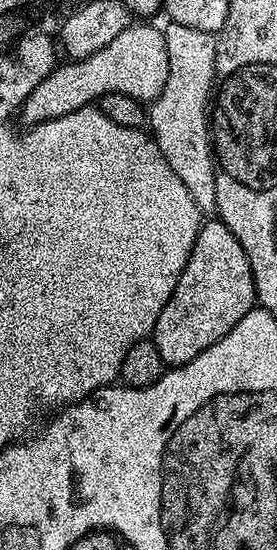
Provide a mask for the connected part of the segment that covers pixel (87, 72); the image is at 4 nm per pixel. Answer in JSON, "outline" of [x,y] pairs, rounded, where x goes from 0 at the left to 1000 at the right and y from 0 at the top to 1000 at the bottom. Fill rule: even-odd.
{"outline":[[[473,44],[339,100],[282,111],[227,111],[173,140],[144,145],[83,185],[72,213],[94,225],[170,222],[350,187],[390,167],[448,167],[448,175],[538,189],[592,167],[603,145],[606,80],[596,60],[556,47]]]}

